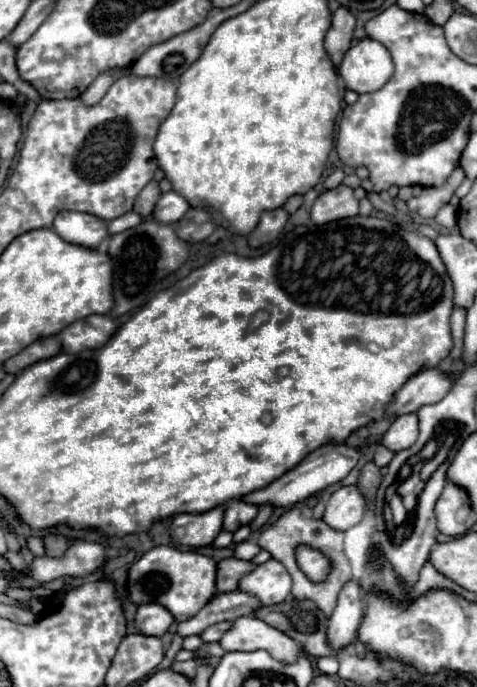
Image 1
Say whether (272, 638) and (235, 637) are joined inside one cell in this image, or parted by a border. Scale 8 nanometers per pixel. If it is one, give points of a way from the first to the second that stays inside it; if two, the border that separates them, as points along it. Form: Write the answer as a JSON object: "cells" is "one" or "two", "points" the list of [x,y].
{"cells":"one","points":[[265,633]]}

